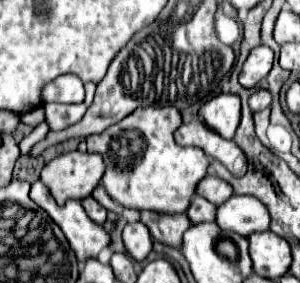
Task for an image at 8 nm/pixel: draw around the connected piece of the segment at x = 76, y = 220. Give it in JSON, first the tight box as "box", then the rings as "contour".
{"box":[31,180,109,264],"contour":[[[41,180],[33,182],[31,200],[39,204],[63,230],[79,264],[87,258],[97,258],[97,254],[109,244],[109,234],[87,216],[79,200],[67,200],[65,206],[59,206]]]}

